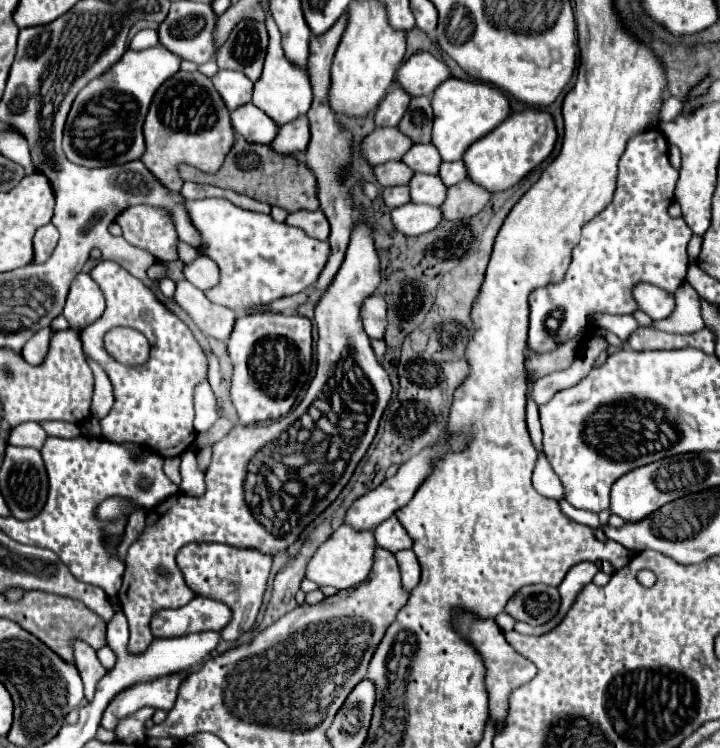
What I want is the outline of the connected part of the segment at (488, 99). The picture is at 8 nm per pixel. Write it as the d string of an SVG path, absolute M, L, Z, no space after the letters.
M448 78L444 84L436 88L432 96L432 108L434 108L432 144L438 148L442 160L446 162L460 160L464 152L472 146L472 142L492 132L498 124L502 124L510 116L510 100L504 92L484 82L460 78Z

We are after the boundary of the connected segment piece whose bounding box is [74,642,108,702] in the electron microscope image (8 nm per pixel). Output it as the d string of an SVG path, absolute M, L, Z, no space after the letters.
M76 642L74 644L74 656L76 656L76 668L82 676L82 682L84 682L84 696L86 700L90 702L92 696L94 696L94 690L96 690L96 684L100 682L100 678L108 672L98 656L96 656L96 650L92 646L88 646L86 642Z

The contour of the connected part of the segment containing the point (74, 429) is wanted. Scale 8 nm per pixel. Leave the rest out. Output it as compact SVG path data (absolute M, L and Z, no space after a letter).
M44 421L40 425L48 435L61 438L76 438L82 435L80 427L64 421Z

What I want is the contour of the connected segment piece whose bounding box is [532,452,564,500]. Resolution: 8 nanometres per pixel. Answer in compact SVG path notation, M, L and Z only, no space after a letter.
M544 452L538 454L538 462L536 462L536 468L534 468L532 484L534 484L534 488L540 494L550 496L554 500L564 500L564 486L562 486L560 478L556 476L556 472L552 470L550 462L546 460L546 454Z

